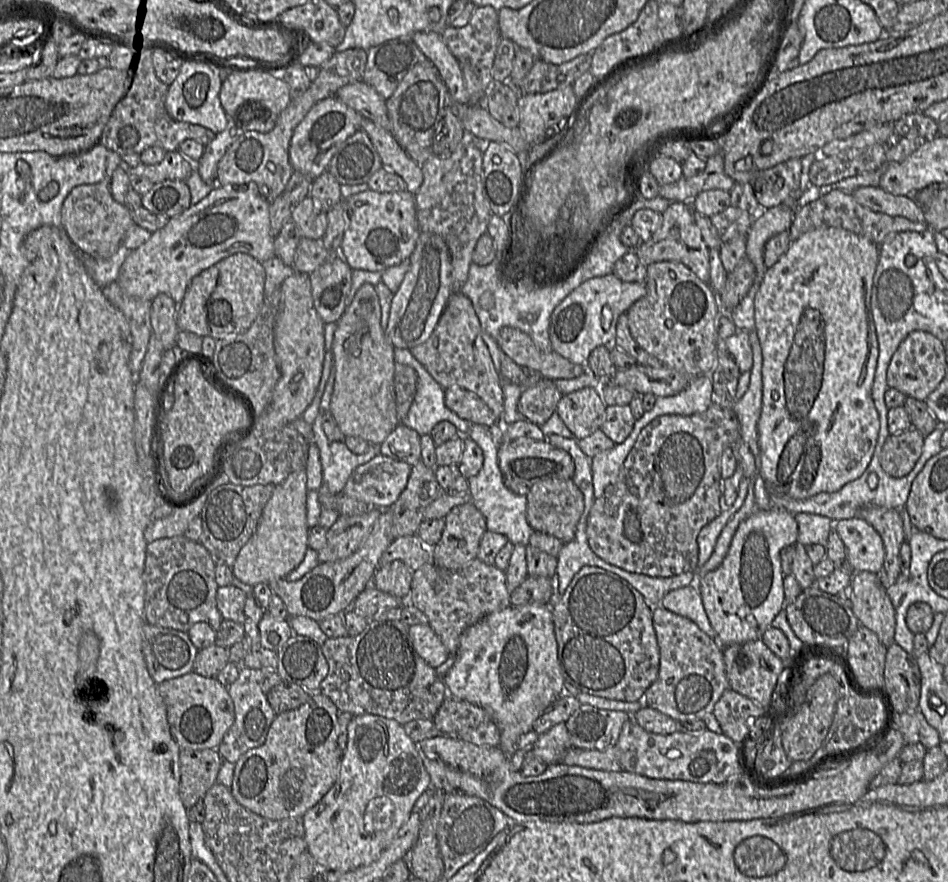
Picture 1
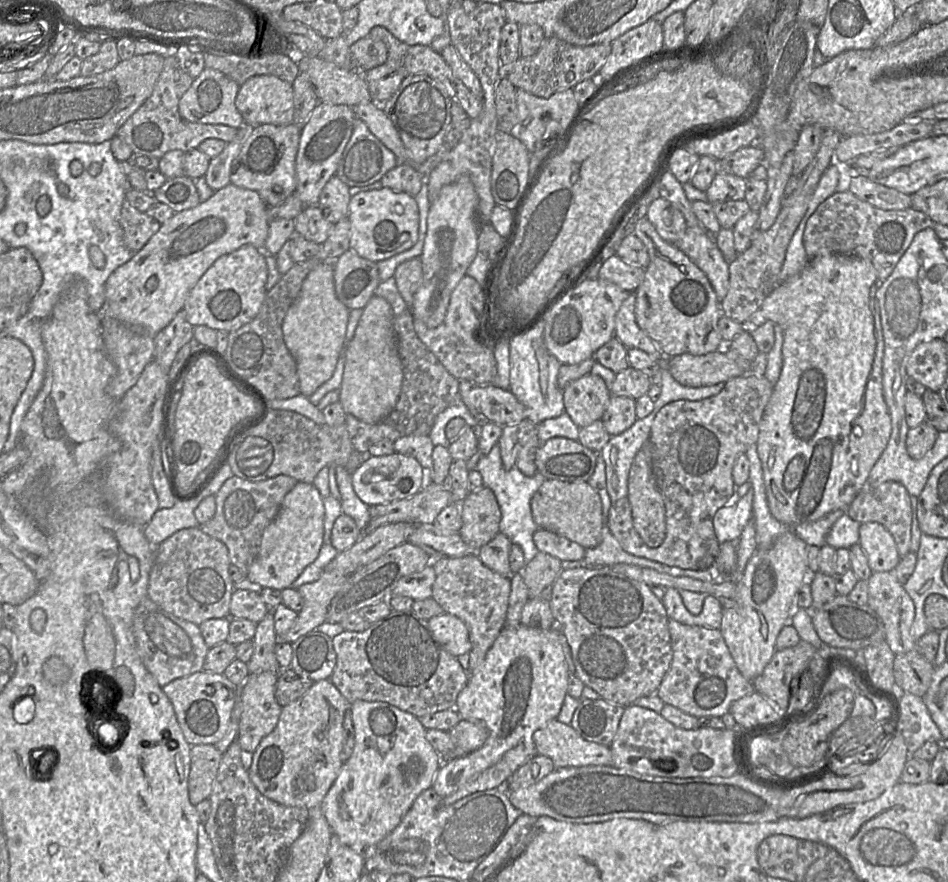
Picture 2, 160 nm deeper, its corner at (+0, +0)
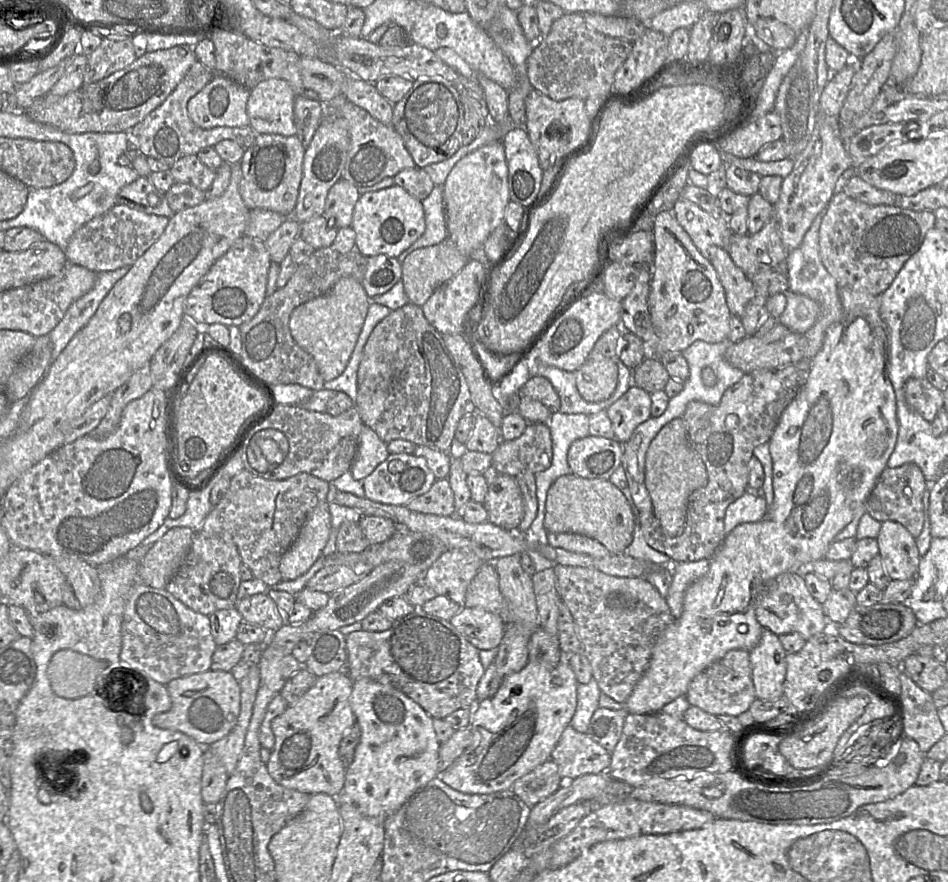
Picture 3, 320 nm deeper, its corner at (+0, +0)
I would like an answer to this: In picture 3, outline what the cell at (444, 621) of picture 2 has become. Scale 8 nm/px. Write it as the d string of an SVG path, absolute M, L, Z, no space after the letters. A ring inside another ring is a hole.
M462 607L449 622L479 650L497 649L506 628L501 616L483 608Z

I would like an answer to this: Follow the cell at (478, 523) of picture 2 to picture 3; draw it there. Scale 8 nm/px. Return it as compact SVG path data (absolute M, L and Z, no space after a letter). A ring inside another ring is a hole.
M497 474L488 485L483 505L488 513L488 522L506 530L517 530L523 518L524 503L516 477Z

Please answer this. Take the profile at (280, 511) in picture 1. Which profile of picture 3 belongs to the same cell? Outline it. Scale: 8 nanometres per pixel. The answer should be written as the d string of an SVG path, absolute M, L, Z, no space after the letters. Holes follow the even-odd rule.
M328 502L317 505L307 516L298 537L280 560L282 581L305 574L322 555L331 529Z

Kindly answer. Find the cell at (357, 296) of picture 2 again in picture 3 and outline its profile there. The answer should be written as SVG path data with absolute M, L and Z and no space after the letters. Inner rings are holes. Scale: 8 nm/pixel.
M385 254L368 257L361 280L370 299L390 290L402 277L402 263L397 257Z

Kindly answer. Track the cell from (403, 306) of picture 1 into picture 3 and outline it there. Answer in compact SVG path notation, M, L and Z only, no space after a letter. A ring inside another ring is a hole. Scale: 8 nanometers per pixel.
M502 141L490 142L460 159L442 185L448 238L465 256L483 247L492 232L504 222L510 202L508 165Z

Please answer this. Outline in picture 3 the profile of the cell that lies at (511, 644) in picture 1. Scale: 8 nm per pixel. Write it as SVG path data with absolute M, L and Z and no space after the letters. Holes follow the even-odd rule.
M562 659L553 669L528 662L527 665L519 672L508 675L502 679L498 691L490 698L478 701L472 709L471 721L469 728L471 730L471 742L463 753L442 773L440 779L449 787L465 794L491 794L511 789L516 780L534 770L540 764L551 758L551 753L557 745L565 728L570 725L577 707L577 687L578 682L568 659Z

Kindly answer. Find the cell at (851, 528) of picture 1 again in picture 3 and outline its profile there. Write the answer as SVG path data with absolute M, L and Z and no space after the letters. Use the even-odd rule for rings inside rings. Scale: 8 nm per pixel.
M895 521L881 522L876 540L884 570L891 580L916 577L922 556L916 538L904 526Z

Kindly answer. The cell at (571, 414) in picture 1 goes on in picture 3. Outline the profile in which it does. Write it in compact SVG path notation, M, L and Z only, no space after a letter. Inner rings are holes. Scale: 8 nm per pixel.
M608 357L588 358L575 372L576 386L587 402L602 402L614 393L618 382L617 362Z

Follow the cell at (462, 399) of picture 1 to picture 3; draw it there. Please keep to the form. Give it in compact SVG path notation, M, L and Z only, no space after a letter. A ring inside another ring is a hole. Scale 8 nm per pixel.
M533 375L519 390L510 404L504 404L505 413L517 411L521 398L531 398L543 403L552 412L559 412L560 398L551 382L542 376Z

